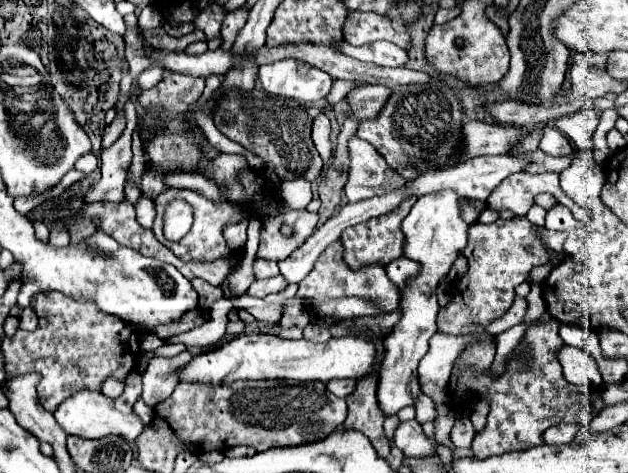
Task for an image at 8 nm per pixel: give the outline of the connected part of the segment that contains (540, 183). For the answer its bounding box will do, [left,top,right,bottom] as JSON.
[521,173,565,205]

